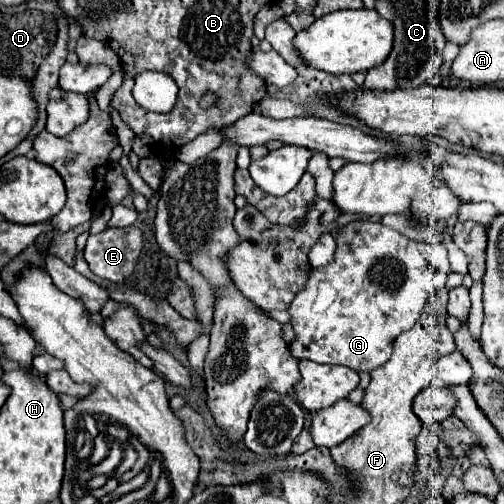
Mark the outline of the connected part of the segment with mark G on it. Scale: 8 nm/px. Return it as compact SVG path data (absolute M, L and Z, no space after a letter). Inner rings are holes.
M370 220L350 222L344 230L340 230L340 238L336 242L338 242L338 248L336 248L334 262L330 262L328 266L316 268L310 274L310 280L308 280L306 288L302 292L298 292L298 296L294 298L294 304L290 304L290 308L288 308L288 312L292 316L292 326L294 326L294 332L296 332L296 338L290 344L290 348L292 348L294 356L300 358L300 360L312 360L312 362L322 362L322 364L342 364L342 366L348 366L352 370L368 370L370 372L370 370L378 368L380 364L384 364L388 360L388 348L392 346L396 336L400 332L404 332L404 330L410 330L416 324L416 320L420 318L420 314L422 314L426 302L430 300L432 292L446 286L446 278L450 274L448 250L442 244L424 244L424 242L410 240L404 234L400 234L398 230L392 230L392 228L388 228L388 226L380 224L380 222L370 222Z

